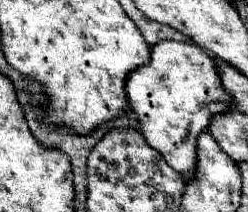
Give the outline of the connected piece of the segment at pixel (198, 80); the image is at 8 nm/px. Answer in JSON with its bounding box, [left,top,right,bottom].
[125,39,231,177]

